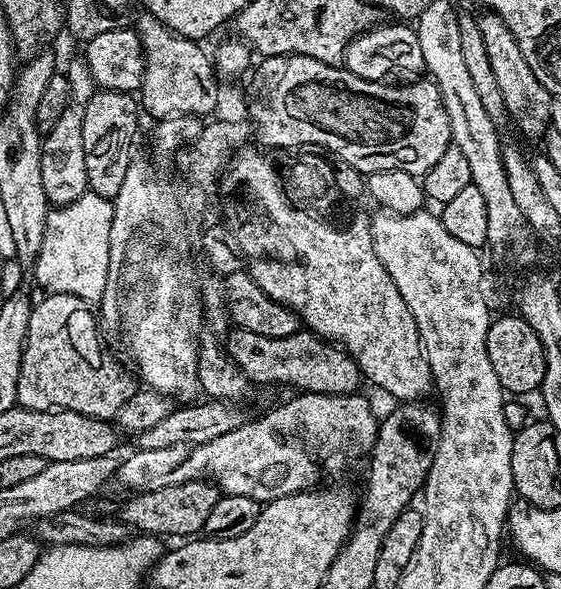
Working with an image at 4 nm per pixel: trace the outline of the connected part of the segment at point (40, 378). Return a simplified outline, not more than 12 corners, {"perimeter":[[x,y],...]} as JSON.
{"perimeter":[[81,298],[29,312],[17,405],[59,410],[61,356],[103,340]]}

